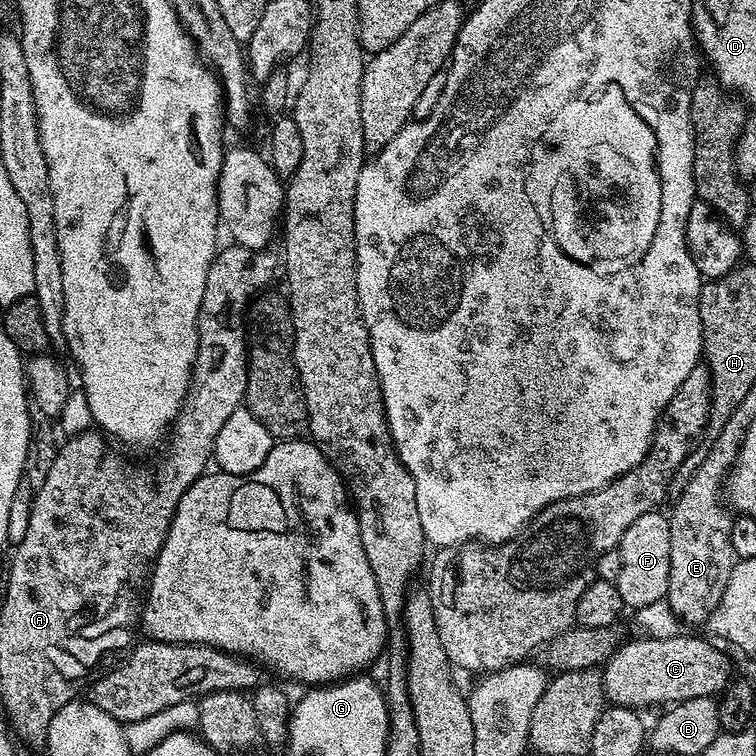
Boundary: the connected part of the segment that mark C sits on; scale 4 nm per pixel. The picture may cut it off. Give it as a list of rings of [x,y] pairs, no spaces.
[[[648,636],[644,640],[628,640],[619,645],[616,651],[608,657],[603,665],[604,674],[604,699],[609,705],[618,708],[635,708],[645,710],[655,704],[659,706],[671,706],[681,704],[683,700],[690,698],[702,698],[703,696],[715,697],[723,693],[730,683],[733,675],[732,664],[724,652],[719,652],[711,639],[703,640],[700,636]]]

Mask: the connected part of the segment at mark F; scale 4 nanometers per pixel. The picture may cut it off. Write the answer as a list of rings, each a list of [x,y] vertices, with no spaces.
[[[660,510],[642,514],[622,534],[618,545],[622,554],[622,570],[618,570],[615,586],[622,594],[622,602],[629,609],[637,610],[665,599],[670,586],[670,522]]]

